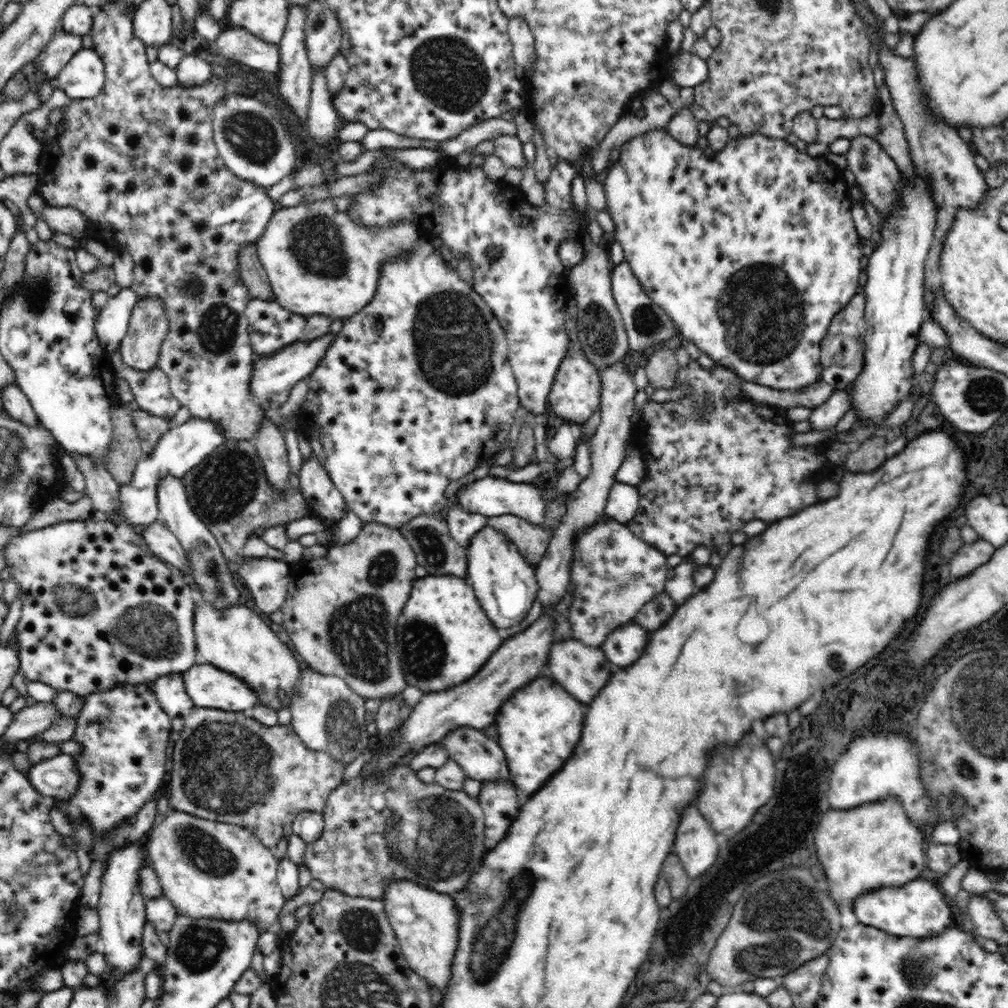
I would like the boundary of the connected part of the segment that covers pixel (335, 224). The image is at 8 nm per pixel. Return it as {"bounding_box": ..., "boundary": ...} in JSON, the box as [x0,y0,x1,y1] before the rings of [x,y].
{"bounding_box":[255,198,420,320],"boundary":[[[326,198],[310,205],[281,207],[273,212],[263,235],[255,242],[258,258],[266,271],[274,299],[294,314],[322,314],[330,319],[348,320],[376,294],[380,267],[400,253],[411,251],[420,236],[416,225],[404,219],[391,225],[364,227],[350,219],[346,211],[336,209],[335,198]]]}

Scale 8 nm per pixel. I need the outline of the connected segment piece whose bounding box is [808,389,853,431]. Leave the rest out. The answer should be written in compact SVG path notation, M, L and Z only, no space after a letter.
M835 389L831 398L828 398L822 406L814 408L808 418L812 423L812 430L830 430L835 427L840 419L851 410L853 404L848 389Z

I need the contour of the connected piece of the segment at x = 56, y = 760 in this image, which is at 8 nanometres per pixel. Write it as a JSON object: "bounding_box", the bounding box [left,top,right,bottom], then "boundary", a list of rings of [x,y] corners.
{"bounding_box":[27,753,81,801],"boundary":[[[65,753],[33,763],[27,777],[40,794],[60,801],[75,793],[81,779],[73,756]]]}

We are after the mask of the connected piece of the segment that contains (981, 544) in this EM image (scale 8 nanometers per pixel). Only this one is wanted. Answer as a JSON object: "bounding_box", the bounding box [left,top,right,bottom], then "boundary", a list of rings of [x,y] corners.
{"bounding_box":[950,539,994,578],"boundary":[[[978,539],[973,544],[964,543],[950,560],[952,578],[960,578],[971,573],[978,565],[988,562],[994,552],[994,546],[986,540]]]}

